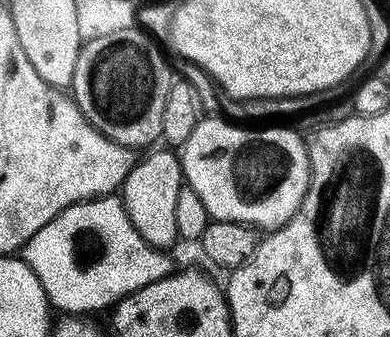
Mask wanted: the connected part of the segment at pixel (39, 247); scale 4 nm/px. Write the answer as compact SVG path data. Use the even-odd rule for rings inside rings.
M120 195L99 196L95 200L85 200L82 204L72 204L63 210L35 238L26 242L23 259L27 266L39 278L50 305L61 314L93 314L112 309L124 296L139 291L151 282L161 280L174 271L175 265L168 260L164 251L152 248L145 239L131 226L131 218L125 209Z

